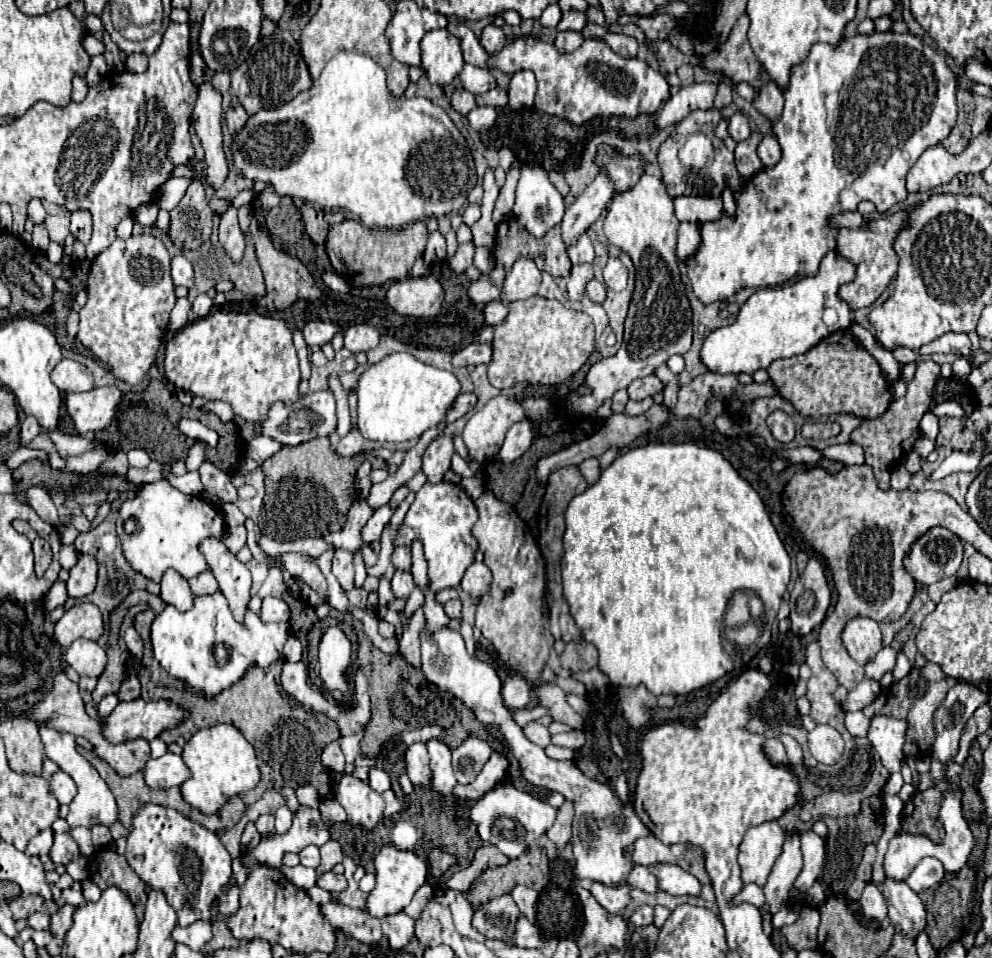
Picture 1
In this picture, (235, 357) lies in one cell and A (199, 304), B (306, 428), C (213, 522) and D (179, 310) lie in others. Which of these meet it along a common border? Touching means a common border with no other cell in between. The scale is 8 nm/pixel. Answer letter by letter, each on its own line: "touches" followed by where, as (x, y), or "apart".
A: touches (207, 314)
B: touches (274, 403)
C: apart
D: touches (179, 330)

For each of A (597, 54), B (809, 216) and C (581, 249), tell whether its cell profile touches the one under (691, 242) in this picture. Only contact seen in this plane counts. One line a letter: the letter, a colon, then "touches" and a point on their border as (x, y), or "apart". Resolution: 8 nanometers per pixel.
A: apart
B: touches (699, 243)
C: apart

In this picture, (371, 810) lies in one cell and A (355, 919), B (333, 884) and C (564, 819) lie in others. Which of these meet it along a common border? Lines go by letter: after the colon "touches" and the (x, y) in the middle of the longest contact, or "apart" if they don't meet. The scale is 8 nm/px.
A: apart
B: apart
C: apart

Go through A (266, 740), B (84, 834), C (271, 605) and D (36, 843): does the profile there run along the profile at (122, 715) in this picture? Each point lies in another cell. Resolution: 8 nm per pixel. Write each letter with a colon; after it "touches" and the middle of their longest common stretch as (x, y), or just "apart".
A: touches (177, 705)
B: apart
C: apart
D: apart

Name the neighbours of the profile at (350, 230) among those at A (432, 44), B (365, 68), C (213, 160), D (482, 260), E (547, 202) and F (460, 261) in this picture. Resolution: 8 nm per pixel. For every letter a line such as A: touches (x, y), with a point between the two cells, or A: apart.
A: apart
B: touches (386, 227)
C: apart
D: apart
E: apart
F: apart

